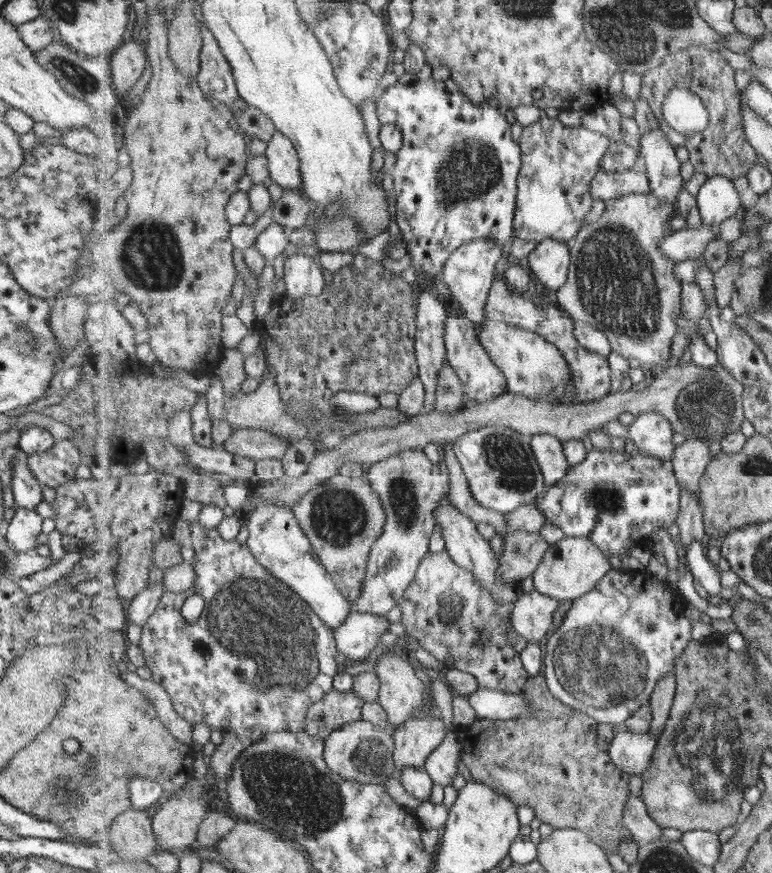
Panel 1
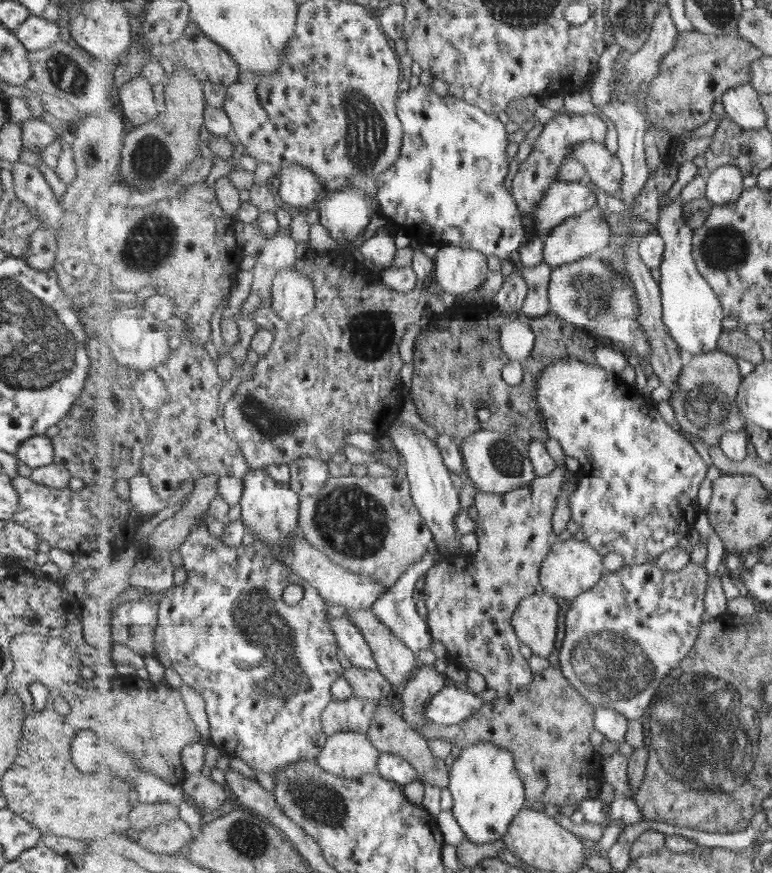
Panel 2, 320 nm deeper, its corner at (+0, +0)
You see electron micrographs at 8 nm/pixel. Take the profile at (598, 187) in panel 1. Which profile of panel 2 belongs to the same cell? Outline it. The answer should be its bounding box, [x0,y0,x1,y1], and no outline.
[533,180,597,238]

